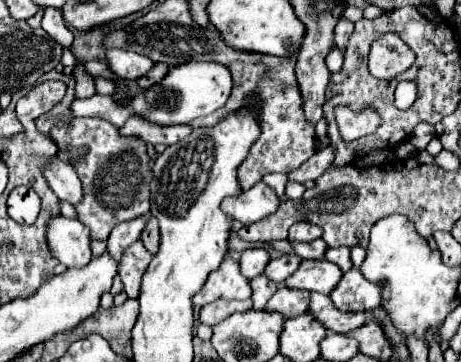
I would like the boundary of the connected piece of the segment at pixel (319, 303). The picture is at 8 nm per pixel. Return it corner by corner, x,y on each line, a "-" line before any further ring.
311,293
309,313
335,333
349,333
365,323
365,313
343,313
331,303
327,295
321,293

